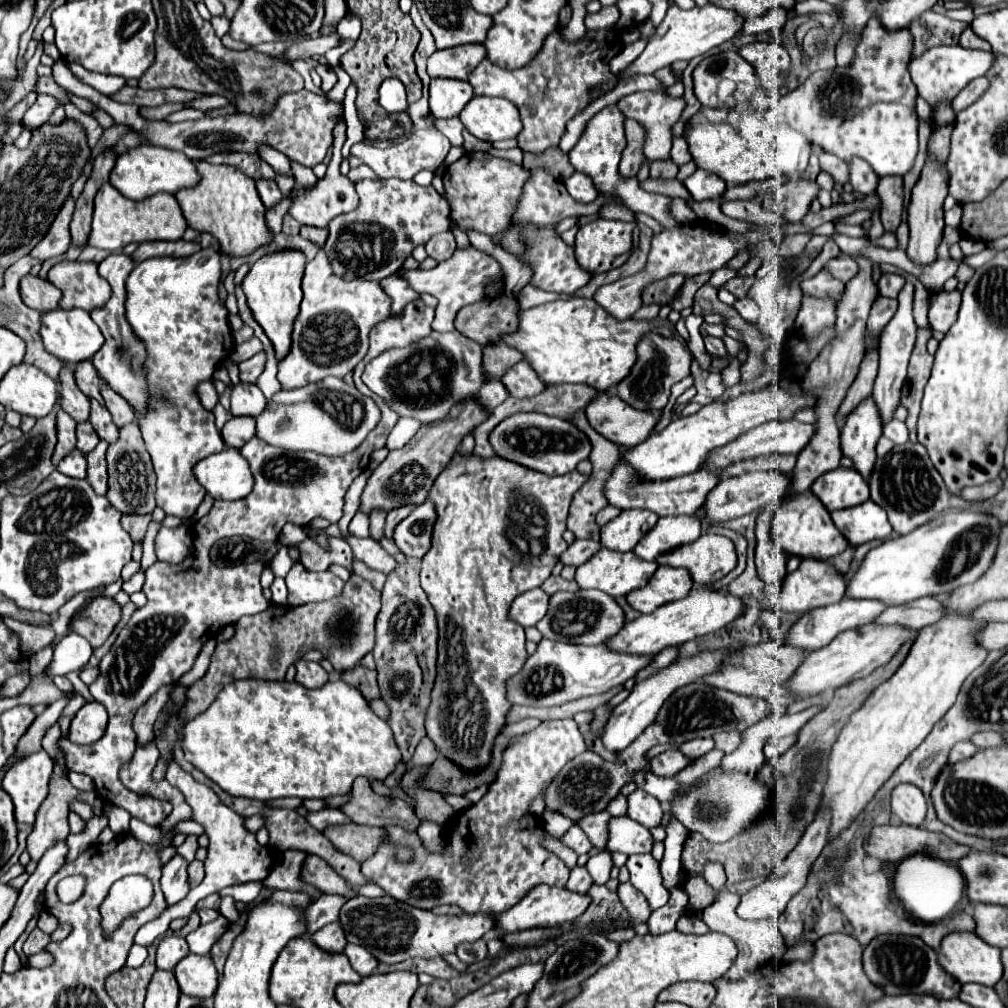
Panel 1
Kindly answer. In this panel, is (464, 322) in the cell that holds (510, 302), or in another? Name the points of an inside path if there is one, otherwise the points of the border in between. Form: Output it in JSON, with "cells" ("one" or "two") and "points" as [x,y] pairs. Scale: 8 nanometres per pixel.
{"cells":"one","points":[[486,316]]}

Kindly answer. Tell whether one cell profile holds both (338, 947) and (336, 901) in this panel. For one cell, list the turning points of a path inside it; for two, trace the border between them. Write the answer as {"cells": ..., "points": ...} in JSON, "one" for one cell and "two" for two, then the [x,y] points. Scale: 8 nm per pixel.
{"cells":"two","points":[[311,936],[314,933],[316,933],[318,929],[321,929],[322,927],[329,925],[330,923],[339,922]]}

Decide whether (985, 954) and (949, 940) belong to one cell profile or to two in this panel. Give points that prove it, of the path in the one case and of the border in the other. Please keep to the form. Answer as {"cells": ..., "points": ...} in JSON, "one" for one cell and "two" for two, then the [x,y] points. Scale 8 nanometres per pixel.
{"cells":"one","points":[[967,947]]}

